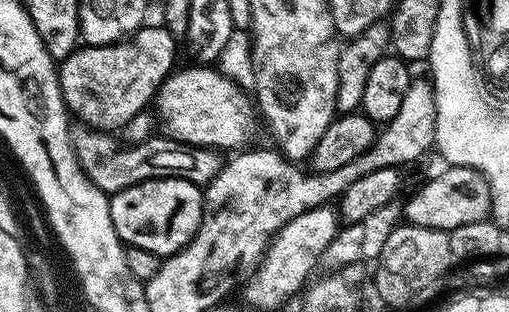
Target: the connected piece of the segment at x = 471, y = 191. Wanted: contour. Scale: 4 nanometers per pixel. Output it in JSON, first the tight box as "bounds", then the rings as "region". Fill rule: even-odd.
{"bounds":[401,167,491,233],"region":[[[444,167],[440,176],[427,180],[407,201],[402,201],[401,216],[406,223],[451,233],[457,226],[488,219],[491,190],[486,180],[471,168]]]}

